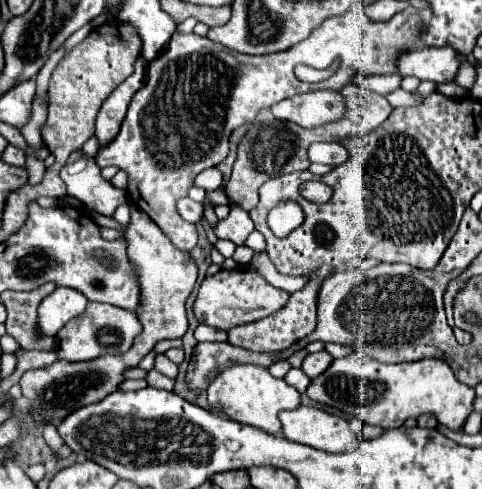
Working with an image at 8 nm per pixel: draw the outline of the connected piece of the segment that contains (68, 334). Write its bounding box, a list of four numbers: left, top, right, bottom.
[57,303,141,361]

